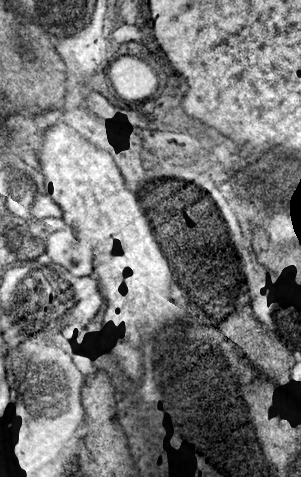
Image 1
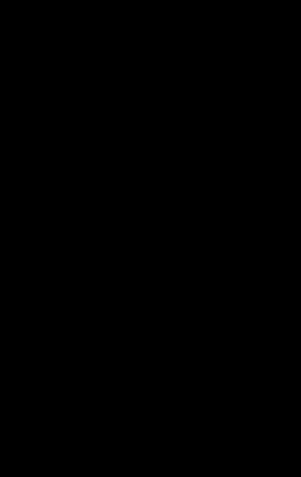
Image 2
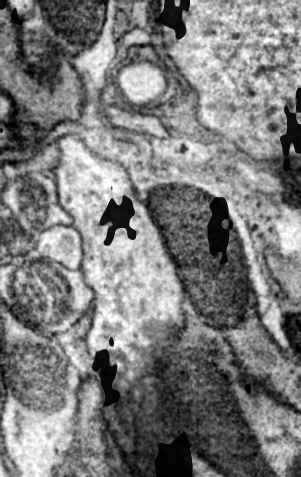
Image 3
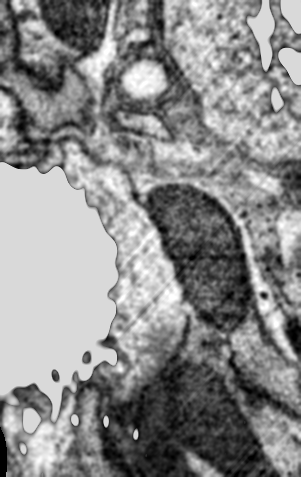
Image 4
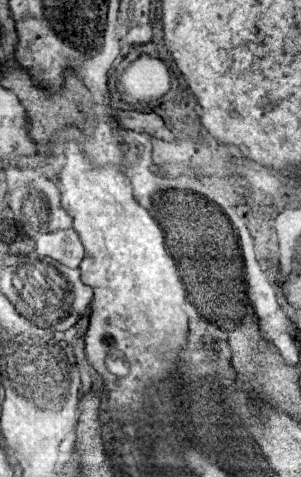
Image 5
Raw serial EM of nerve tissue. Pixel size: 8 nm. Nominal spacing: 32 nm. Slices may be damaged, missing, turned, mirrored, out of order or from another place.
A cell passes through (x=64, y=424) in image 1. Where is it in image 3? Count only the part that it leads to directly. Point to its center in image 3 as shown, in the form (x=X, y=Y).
(x=41, y=385)

